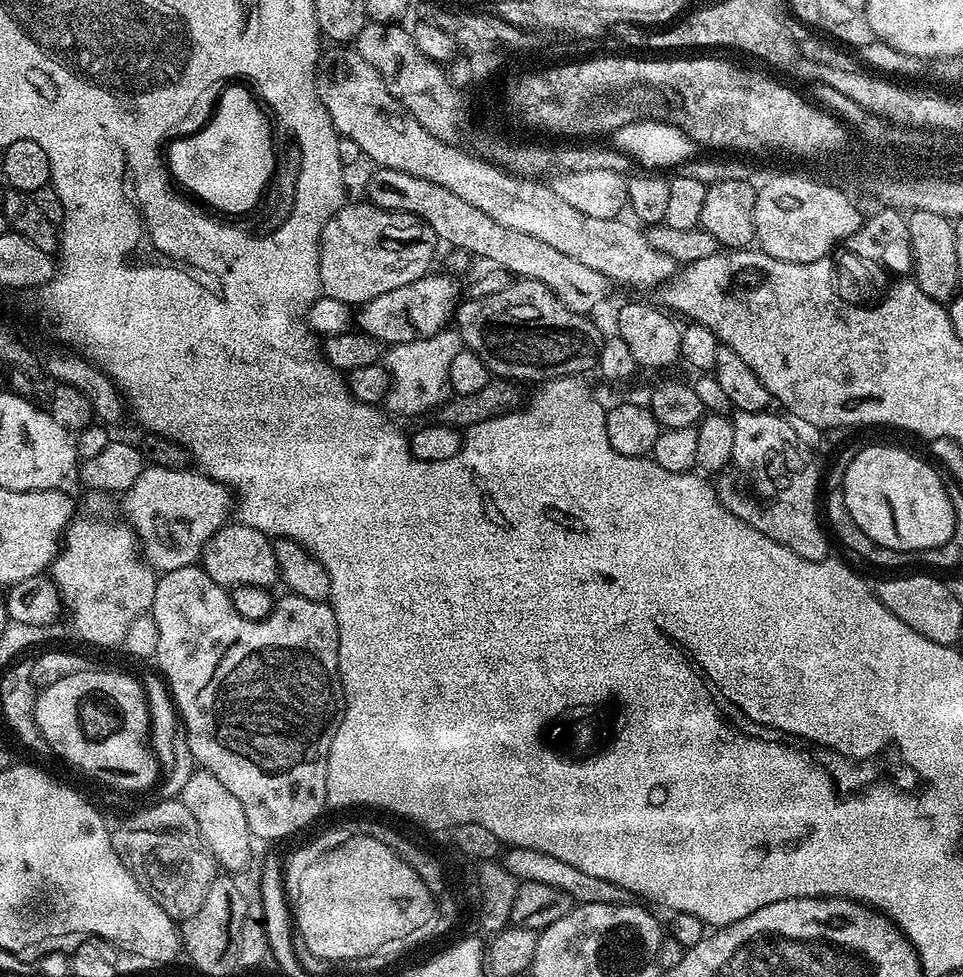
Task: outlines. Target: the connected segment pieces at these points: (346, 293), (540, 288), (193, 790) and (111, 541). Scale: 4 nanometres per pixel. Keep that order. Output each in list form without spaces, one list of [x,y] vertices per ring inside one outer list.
[[[361,202],[361,204],[345,203],[328,219],[320,235],[320,287],[323,295],[329,296],[330,298],[338,298],[342,302],[346,302],[353,306],[362,306],[368,300],[378,298],[378,294],[386,294],[386,290],[394,290],[398,286],[412,284],[418,278],[429,275],[431,268],[428,267],[431,266],[432,259],[436,256],[436,247],[438,247],[436,231],[434,231],[434,229],[432,229],[432,227],[420,216],[415,216],[409,212],[382,210],[367,202]]]
[[[517,279],[498,294],[468,298],[457,307],[455,327],[463,347],[486,362],[493,377],[513,382],[588,374],[600,362],[602,335],[585,313],[575,312],[537,280]]]
[[[196,770],[178,799],[186,806],[186,810],[190,810],[190,814],[194,814],[200,836],[206,846],[210,846],[221,869],[236,874],[239,868],[247,866],[248,859],[252,856],[254,837],[246,822],[246,810],[242,810],[242,802],[238,802],[238,798],[234,798],[234,794],[230,794],[230,790],[226,790],[226,786],[222,786],[222,782],[214,778],[214,774]]]
[[[91,490],[85,491],[84,496],[84,509],[79,509],[78,515],[73,519],[72,523],[68,525],[68,529],[64,531],[60,551],[57,552],[56,557],[52,559],[50,565],[50,579],[56,583],[56,590],[60,593],[60,599],[63,607],[66,609],[66,616],[72,619],[72,628],[85,640],[88,644],[97,644],[100,648],[112,648],[115,646],[123,645],[124,635],[130,629],[131,623],[140,616],[145,615],[152,607],[152,599],[154,598],[154,590],[156,589],[156,582],[158,573],[142,555],[142,549],[137,541],[135,532],[131,527],[118,515],[118,508],[112,505],[113,497],[103,492],[94,492]]]

